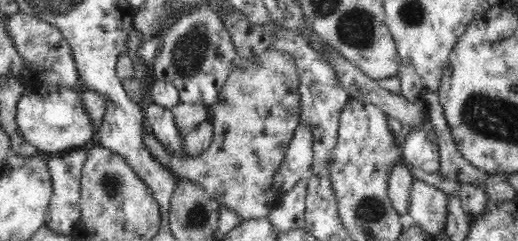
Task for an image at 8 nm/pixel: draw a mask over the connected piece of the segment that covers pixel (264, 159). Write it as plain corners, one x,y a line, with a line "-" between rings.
269,48
256,57
242,59
230,73
212,111
213,139
206,151
196,157
171,157
168,168
178,178
201,185
212,199
228,206
242,220
260,219
274,209
283,196
273,186
273,177
281,168
286,150
299,125
299,71
287,51

